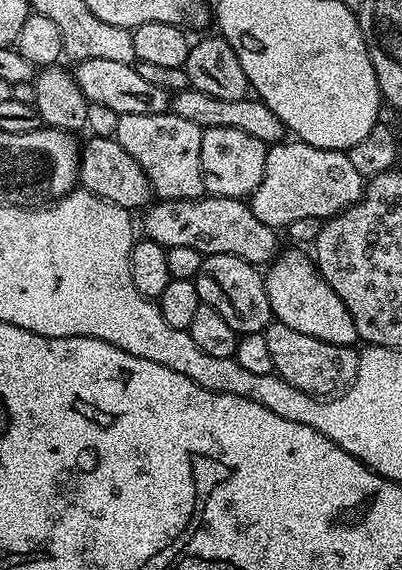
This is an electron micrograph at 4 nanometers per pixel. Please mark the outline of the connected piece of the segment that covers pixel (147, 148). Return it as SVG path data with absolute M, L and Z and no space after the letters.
M129 113L120 114L118 119L118 131L115 139L119 145L126 147L126 151L131 158L137 160L138 167L142 167L142 171L146 171L148 182L152 184L153 194L161 201L194 201L198 197L205 196L206 190L204 187L204 180L202 179L202 135L204 130L198 127L198 123L190 123L186 119L182 119L177 113L155 113L154 115L130 115Z

